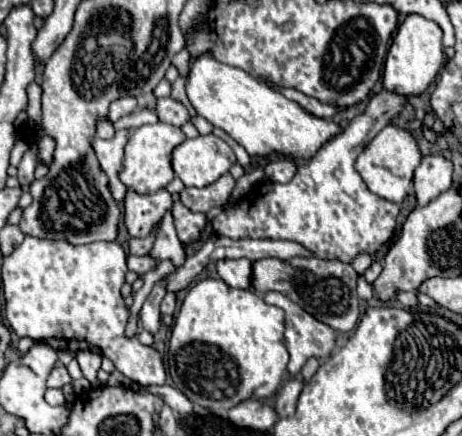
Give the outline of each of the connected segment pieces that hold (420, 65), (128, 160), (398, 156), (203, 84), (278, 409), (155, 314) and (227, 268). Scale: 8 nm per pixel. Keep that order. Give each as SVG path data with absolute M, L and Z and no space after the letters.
M415 13L407 15L407 19L401 23L397 35L393 37L393 43L387 53L385 71L383 71L383 87L391 93L405 95L405 97L423 95L445 63L441 37L443 37L443 33L437 23L433 23L421 15L415 15Z
M161 121L155 125L141 125L129 135L129 141L125 145L125 165L119 175L121 181L139 193L155 193L167 187L167 183L171 183L175 177L171 169L171 153L183 141L185 141L185 133L179 127Z
M387 125L375 135L375 139L357 157L355 169L371 193L375 193L391 203L401 203L411 189L413 171L417 169L419 163L421 163L421 153L419 153L415 139L407 131L403 131L395 125Z
M205 55L199 57L191 65L189 81L187 81L187 97L201 117L205 117L215 127L221 127L223 131L227 131L251 157L269 157L271 153L277 153L277 155L291 157L293 161L311 159L331 137L335 137L341 131L339 123L307 113L299 103L287 99L279 91L269 89L265 83L257 81L243 69L229 67L221 61L213 59L213 57L205 57Z
M289 379L285 387L277 393L277 403L275 403L275 413L279 417L289 417L295 413L295 405L299 399L299 393L303 389L301 379Z
M159 281L155 283L153 291L149 293L149 297L145 299L143 307L141 307L141 323L145 327L145 331L149 331L151 335L155 335L159 331L159 325L161 325L161 313L159 313L159 303L161 299L165 297L165 281Z
M221 259L217 261L217 273L235 289L251 289L253 263L249 259Z

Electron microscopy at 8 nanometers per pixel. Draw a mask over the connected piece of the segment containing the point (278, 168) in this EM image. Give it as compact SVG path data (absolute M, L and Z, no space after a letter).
M279 157L275 161L271 161L269 165L263 167L263 173L265 173L265 179L267 181L277 181L277 183L285 183L285 181L291 181L293 175L295 175L295 163L291 159L285 159L285 157Z

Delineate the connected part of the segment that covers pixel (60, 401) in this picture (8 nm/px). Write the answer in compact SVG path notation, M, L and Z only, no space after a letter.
M56 388L47 389L45 393L45 401L47 401L49 405L65 405L65 403L67 403L67 399L65 399L63 391Z

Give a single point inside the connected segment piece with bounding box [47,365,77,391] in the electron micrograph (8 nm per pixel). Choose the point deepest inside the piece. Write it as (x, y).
(59, 376)

